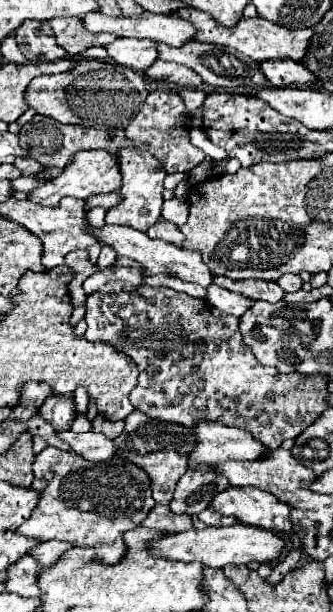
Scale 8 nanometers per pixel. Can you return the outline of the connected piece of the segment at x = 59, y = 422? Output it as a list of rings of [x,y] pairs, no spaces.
[[[54,396],[48,398],[46,404],[40,410],[40,416],[46,418],[52,426],[58,428],[58,432],[68,430],[72,420],[76,418],[76,406],[70,396]]]

